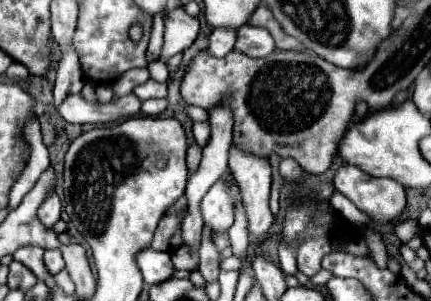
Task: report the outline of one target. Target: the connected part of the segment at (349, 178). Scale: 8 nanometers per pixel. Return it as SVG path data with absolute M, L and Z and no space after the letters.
M342 165L338 169L338 173L334 177L334 187L342 195L346 195L374 223L394 223L406 209L406 191L400 183L396 183L394 179L388 179L388 177L376 179L352 165Z

